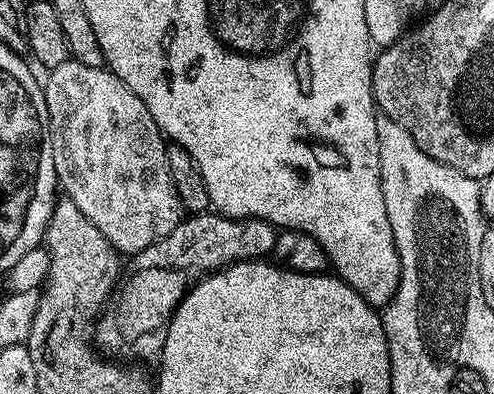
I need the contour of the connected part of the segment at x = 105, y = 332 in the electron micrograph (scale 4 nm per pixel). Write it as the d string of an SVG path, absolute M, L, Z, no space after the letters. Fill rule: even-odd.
M214 210L196 212L180 220L172 232L165 234L165 238L130 257L131 265L128 268L126 265L94 325L93 340L98 351L107 358L154 361L162 353L164 329L184 294L203 277L228 264L270 257L275 250L276 235L274 224L258 218L234 220L220 216Z

